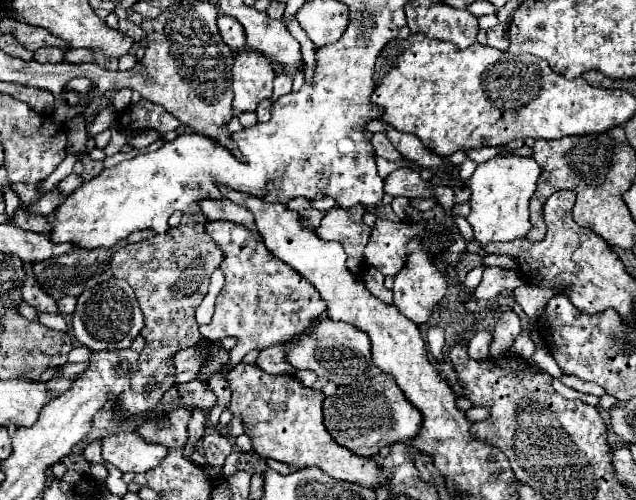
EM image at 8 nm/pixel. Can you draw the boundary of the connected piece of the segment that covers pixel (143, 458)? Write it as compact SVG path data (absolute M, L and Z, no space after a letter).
M134 430L116 432L100 440L102 460L116 466L120 472L146 472L160 464L166 456L166 446L148 444Z

